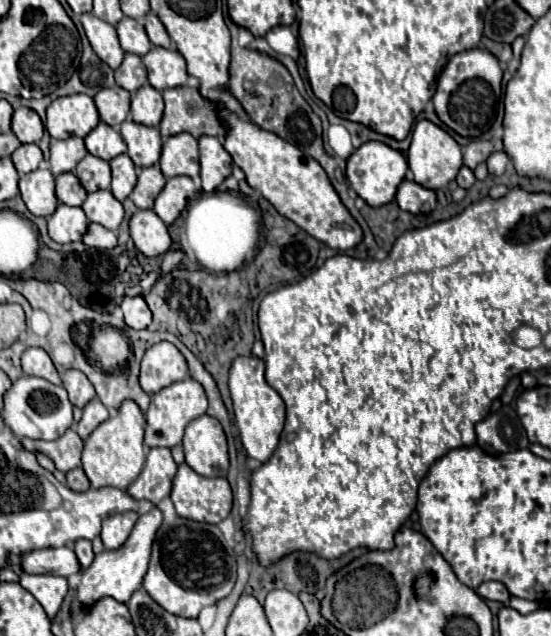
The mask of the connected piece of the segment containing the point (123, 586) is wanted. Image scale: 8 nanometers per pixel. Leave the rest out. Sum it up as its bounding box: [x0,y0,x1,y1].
[75,507,163,605]

